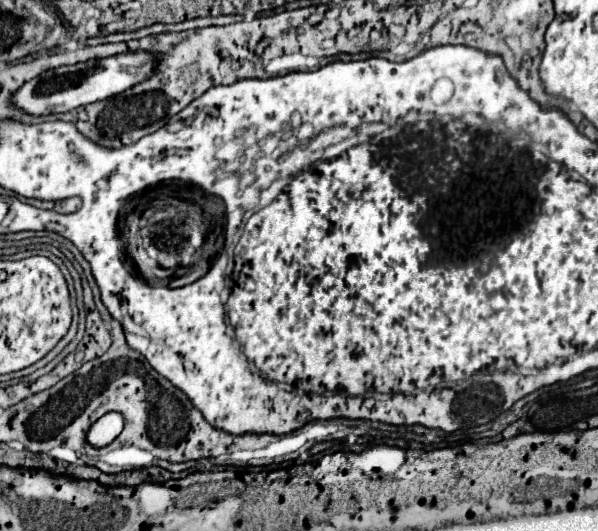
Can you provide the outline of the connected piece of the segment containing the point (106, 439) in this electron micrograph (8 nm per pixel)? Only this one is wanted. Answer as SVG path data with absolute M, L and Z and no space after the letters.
M108 412L100 420L96 420L92 424L92 428L88 428L86 442L92 448L104 448L104 446L112 444L120 436L122 428L124 428L122 414L120 412Z

